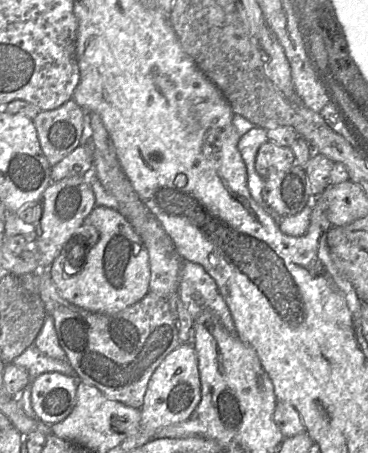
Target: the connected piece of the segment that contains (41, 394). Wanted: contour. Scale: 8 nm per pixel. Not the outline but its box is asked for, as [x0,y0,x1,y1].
[31,372,78,425]

